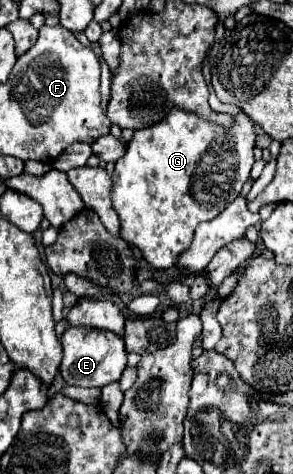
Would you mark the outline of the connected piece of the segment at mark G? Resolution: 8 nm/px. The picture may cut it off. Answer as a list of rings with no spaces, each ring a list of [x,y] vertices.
[[[172,110],[162,122],[158,122],[156,126],[150,126],[146,130],[138,130],[134,132],[134,138],[128,142],[128,148],[126,148],[126,154],[116,162],[116,168],[114,168],[114,174],[112,174],[112,208],[116,210],[118,214],[118,220],[120,220],[120,238],[126,240],[128,244],[134,244],[144,260],[152,266],[152,268],[158,268],[158,270],[164,270],[164,268],[170,268],[178,262],[178,256],[182,254],[182,250],[186,250],[192,240],[194,240],[194,230],[196,226],[202,222],[202,220],[212,220],[216,218],[230,202],[234,202],[234,198],[238,198],[240,190],[242,190],[242,184],[250,178],[250,170],[252,170],[252,164],[254,164],[254,148],[256,144],[256,134],[254,134],[254,122],[246,116],[246,114],[238,114],[236,116],[236,124],[230,128],[230,130],[224,130],[222,126],[216,126],[216,124],[210,124],[202,118],[198,118],[196,114],[190,114],[190,112],[184,112],[184,110]]]

